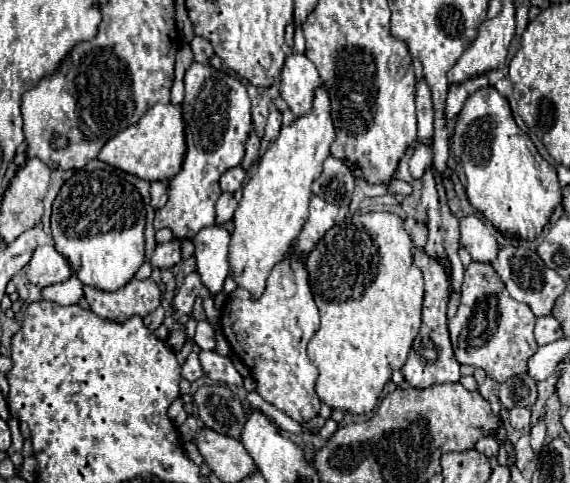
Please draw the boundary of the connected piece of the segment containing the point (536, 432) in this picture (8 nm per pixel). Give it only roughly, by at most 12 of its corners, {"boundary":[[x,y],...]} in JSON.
{"boundary":[[544,416],[532,426],[532,448],[538,454],[546,438]]}

